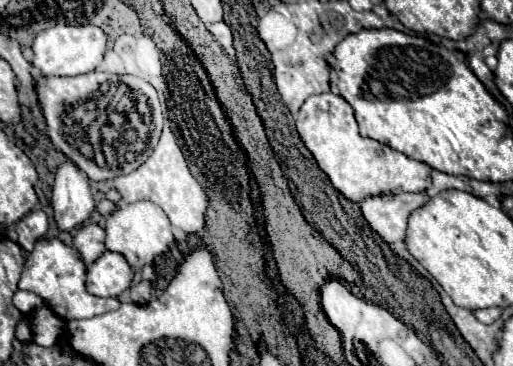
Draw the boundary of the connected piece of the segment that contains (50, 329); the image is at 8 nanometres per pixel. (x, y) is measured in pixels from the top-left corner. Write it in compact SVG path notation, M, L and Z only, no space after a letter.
M41 307L33 313L33 341L43 347L51 347L59 335L65 331L65 321L55 317L49 307Z

